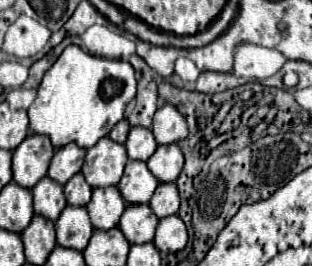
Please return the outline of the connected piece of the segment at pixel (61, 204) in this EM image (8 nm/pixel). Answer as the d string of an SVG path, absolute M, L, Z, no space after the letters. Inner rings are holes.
M43 177L33 187L33 205L35 205L35 215L41 215L49 221L57 221L61 211L67 207L63 187L53 179Z

